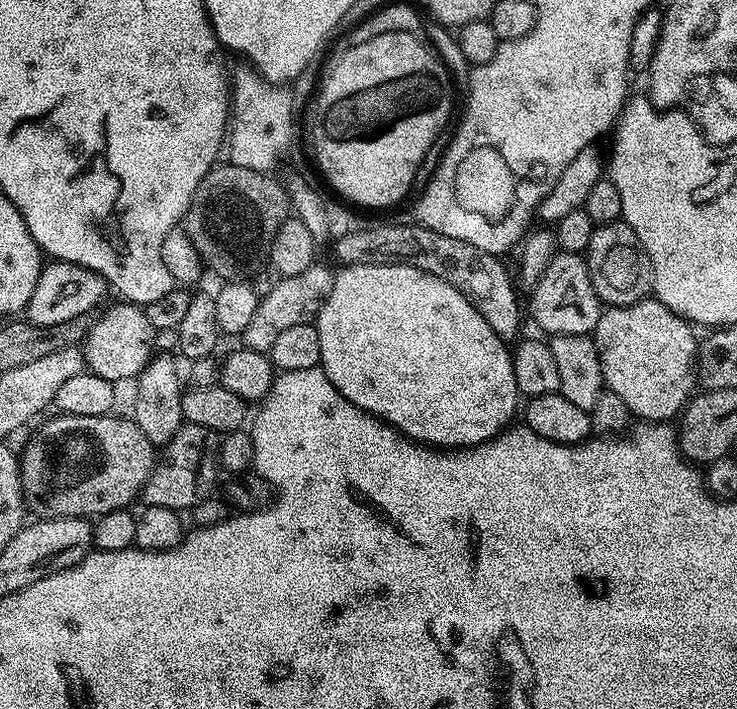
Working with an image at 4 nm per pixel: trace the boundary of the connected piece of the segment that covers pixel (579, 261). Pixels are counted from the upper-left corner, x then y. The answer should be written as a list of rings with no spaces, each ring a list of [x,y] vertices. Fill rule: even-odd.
[[[560,252],[546,266],[546,274],[530,294],[532,300],[532,320],[552,336],[578,334],[586,336],[595,333],[596,323],[602,311],[602,302],[590,282],[587,259],[575,252]]]

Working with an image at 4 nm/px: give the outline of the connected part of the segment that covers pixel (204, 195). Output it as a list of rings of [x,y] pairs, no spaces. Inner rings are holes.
[[[220,162],[204,175],[198,190],[194,190],[194,198],[186,210],[182,224],[189,236],[201,265],[208,268],[224,282],[240,282],[268,260],[268,250],[284,223],[290,219],[289,194],[285,185],[275,180],[275,175],[258,170],[250,170],[246,166],[238,166],[231,162]]]

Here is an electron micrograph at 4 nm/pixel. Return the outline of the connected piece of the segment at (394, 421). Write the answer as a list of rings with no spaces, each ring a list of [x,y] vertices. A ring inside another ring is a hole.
[[[350,264],[335,273],[332,289],[326,302],[320,307],[320,314],[314,323],[318,330],[318,338],[322,342],[322,358],[319,367],[324,369],[326,378],[355,408],[369,412],[371,416],[391,425],[401,436],[425,446],[435,446],[440,450],[463,450],[473,444],[485,444],[499,432],[504,431],[512,415],[517,415],[518,393],[514,382],[514,370],[509,347],[501,341],[490,326],[486,326],[486,318],[474,310],[474,306],[450,282],[442,282],[442,278],[434,278],[434,274],[426,274],[409,264]]]

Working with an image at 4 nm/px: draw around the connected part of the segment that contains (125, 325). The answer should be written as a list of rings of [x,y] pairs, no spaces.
[[[119,302],[113,308],[104,310],[98,322],[94,322],[94,326],[88,332],[88,338],[82,345],[84,353],[84,362],[87,371],[98,374],[102,378],[111,380],[113,382],[121,382],[120,380],[135,381],[144,368],[151,363],[154,357],[154,350],[152,350],[152,343],[158,339],[156,329],[150,326],[150,322],[146,322],[146,314],[143,307],[136,302]]]

